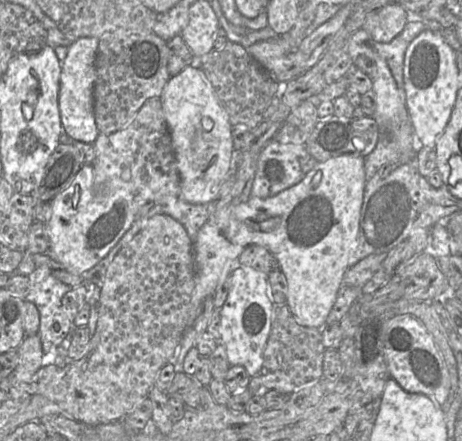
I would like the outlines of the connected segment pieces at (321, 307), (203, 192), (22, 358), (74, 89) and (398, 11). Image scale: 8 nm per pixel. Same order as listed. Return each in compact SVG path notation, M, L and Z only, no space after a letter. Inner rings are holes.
M342 154L318 162L299 183L277 195L268 198L251 196L246 201L233 201L212 214L199 230L193 245L196 274L188 327L193 327L200 303L207 296L212 296L216 290L225 264L238 260L244 248L251 244L261 245L268 249L285 275L288 284L286 305L296 321L306 327L317 329L322 327L335 303L344 276L350 268L350 247L359 232L366 182L364 157Z
M196 64L172 76L160 96L176 167L180 178L180 195L193 204L215 199L232 167L232 124L209 80Z
M26 335L16 351L18 365L9 378L29 382L42 367L43 347L39 335Z
M81 37L70 43L67 56L62 62L58 97L61 123L67 135L74 140L92 144L100 134L96 126L93 99L97 50L96 37Z
M390 3L369 15L362 27L374 42L390 42L404 29L412 14L400 4Z

